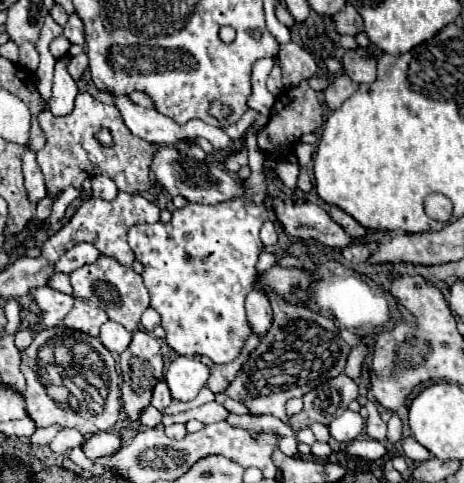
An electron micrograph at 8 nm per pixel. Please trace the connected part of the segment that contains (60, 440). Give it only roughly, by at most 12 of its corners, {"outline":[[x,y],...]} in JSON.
{"outline":[[63,429],[49,447],[55,453],[67,453],[81,447],[85,437],[75,429]]}

